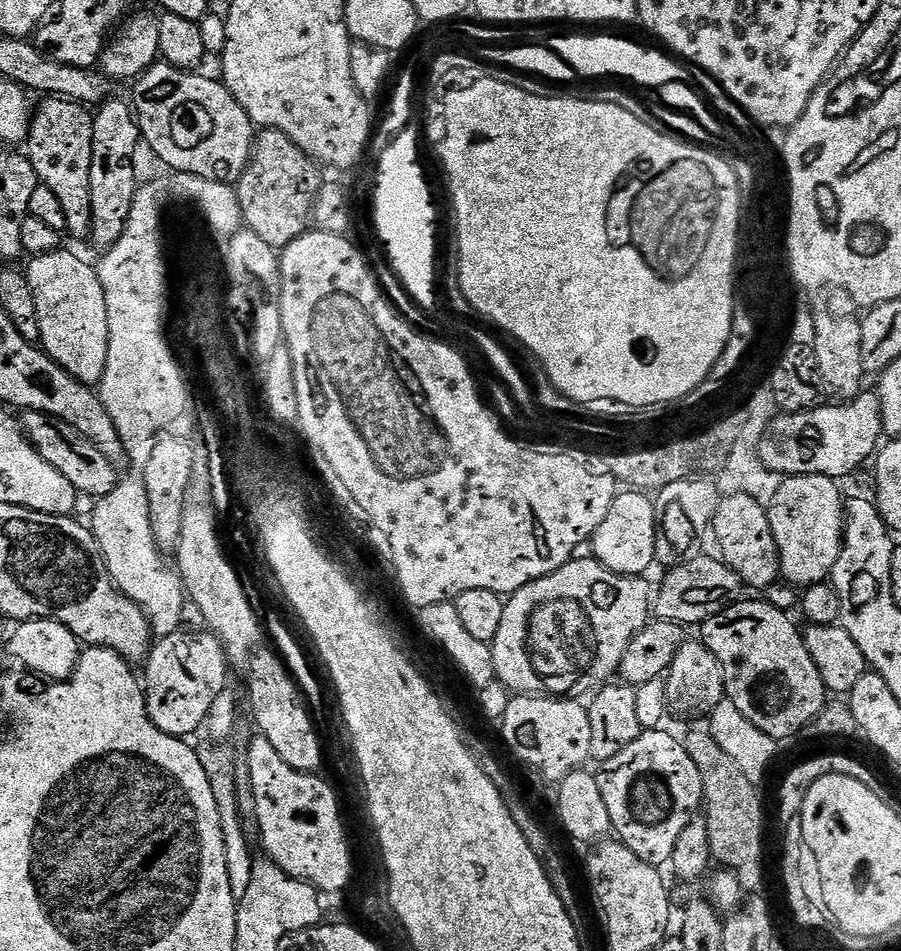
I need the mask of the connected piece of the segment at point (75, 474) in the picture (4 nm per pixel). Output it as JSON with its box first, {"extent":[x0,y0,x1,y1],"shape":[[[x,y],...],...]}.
{"extent":[22,411,117,498],"shape":[[[25,411],[22,427],[38,454],[42,454],[42,458],[46,458],[46,462],[50,462],[50,466],[54,466],[58,474],[63,474],[75,486],[77,493],[84,495],[85,492],[86,495],[92,496],[91,498],[99,498],[116,489],[117,465],[110,458],[106,458],[106,454],[102,454],[102,450],[98,450],[94,442],[87,440],[78,430],[74,430],[74,426],[45,412]]]}

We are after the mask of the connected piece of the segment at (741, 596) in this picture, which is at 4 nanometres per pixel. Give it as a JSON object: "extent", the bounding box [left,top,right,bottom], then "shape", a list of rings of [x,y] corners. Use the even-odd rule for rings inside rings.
{"extent":[654,554,746,626],"shape":[[[697,554],[665,575],[668,577],[660,592],[658,588],[658,595],[654,600],[654,612],[659,619],[671,620],[673,624],[681,626],[703,626],[710,618],[727,612],[745,599],[746,585],[742,577],[724,563],[723,559],[713,556]]]}

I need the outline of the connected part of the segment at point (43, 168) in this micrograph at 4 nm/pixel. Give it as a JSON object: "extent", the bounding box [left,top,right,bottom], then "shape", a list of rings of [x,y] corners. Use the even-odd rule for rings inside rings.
{"extent":[26,96,93,241],"shape":[[[50,96],[41,99],[41,104],[35,105],[32,121],[29,126],[28,138],[26,141],[26,155],[28,161],[34,166],[36,177],[40,179],[42,184],[45,184],[50,190],[54,190],[54,194],[58,197],[62,205],[62,211],[66,214],[66,226],[68,227],[67,235],[73,236],[76,240],[87,241],[92,234],[92,199],[90,198],[90,162],[92,161],[92,118],[93,113],[89,111],[85,105],[76,103],[75,100],[66,100],[63,96]]]}

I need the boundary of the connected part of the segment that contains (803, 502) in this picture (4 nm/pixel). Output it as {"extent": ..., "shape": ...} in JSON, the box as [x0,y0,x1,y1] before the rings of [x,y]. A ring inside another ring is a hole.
{"extent":[766,476,846,589],"shape":[[[789,476],[779,482],[780,489],[766,507],[776,549],[780,551],[781,577],[801,589],[823,584],[831,577],[844,548],[846,496],[840,493],[841,485],[828,476]]]}

